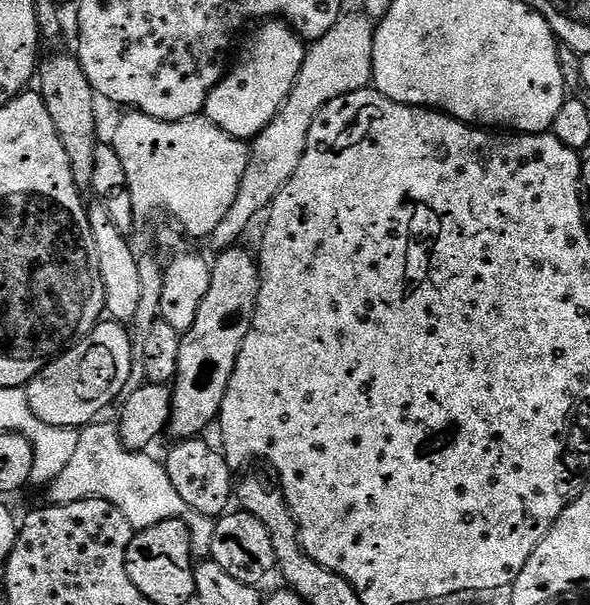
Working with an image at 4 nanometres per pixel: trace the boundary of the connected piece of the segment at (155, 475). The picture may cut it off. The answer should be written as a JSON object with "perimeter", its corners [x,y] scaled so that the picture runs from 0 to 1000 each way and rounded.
{"perimeter":[[[164,694],[136,709],[132,739],[120,762],[100,787],[80,803],[81,835],[105,836],[134,825],[171,823],[195,833],[202,846],[215,855],[227,878],[261,871],[276,860],[305,858],[324,879],[324,919],[331,929],[349,927],[359,921],[358,898],[363,891],[366,861],[342,848],[334,848],[320,833],[305,825],[303,813],[290,798],[278,765],[256,755],[247,745],[215,742],[205,731],[203,706],[192,696]]]}

